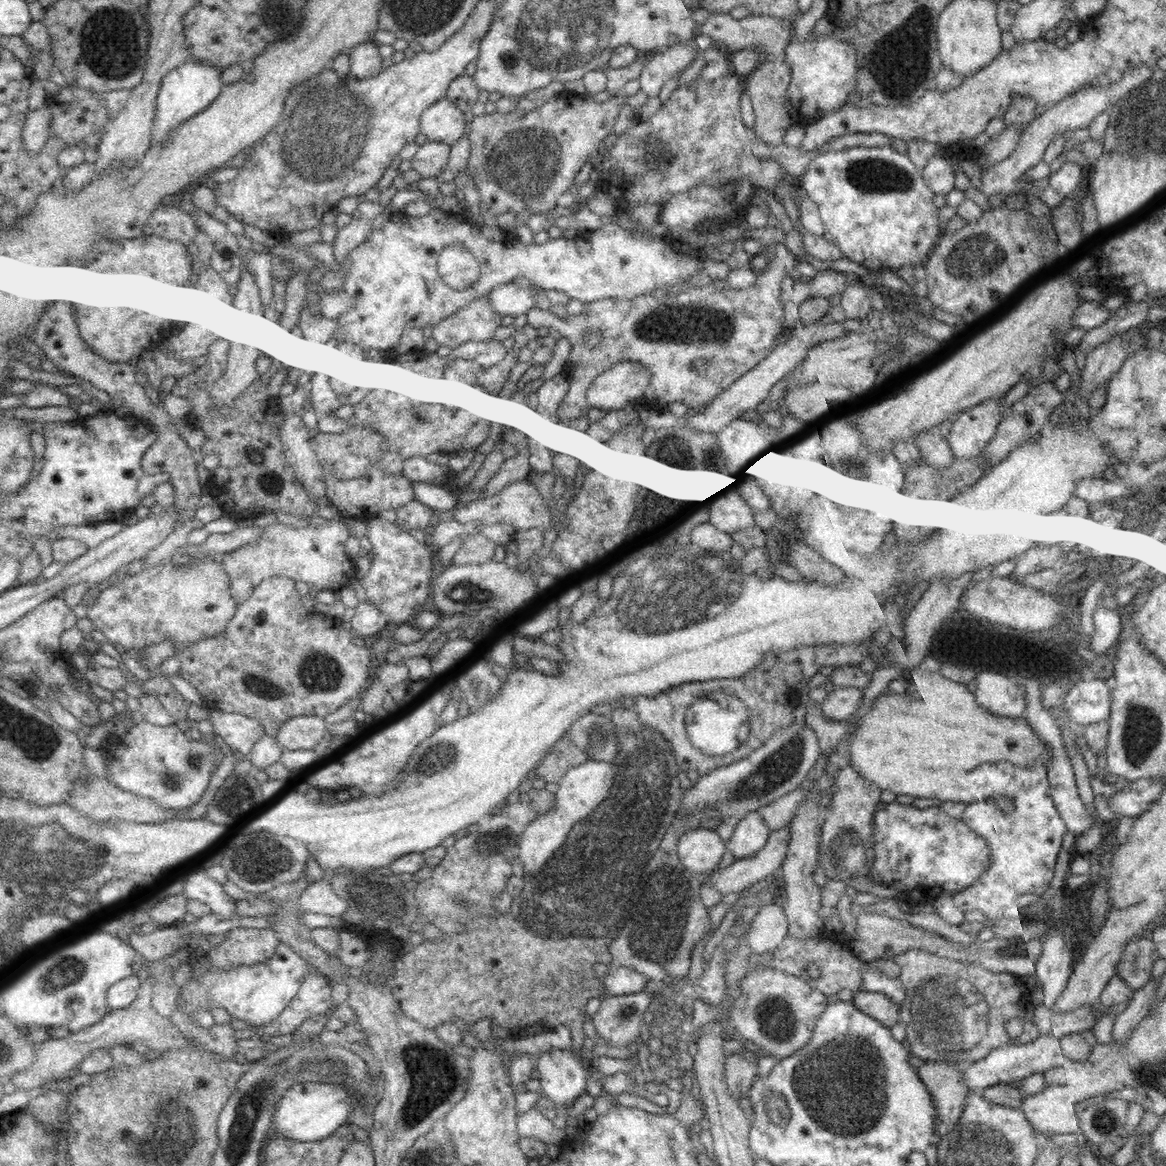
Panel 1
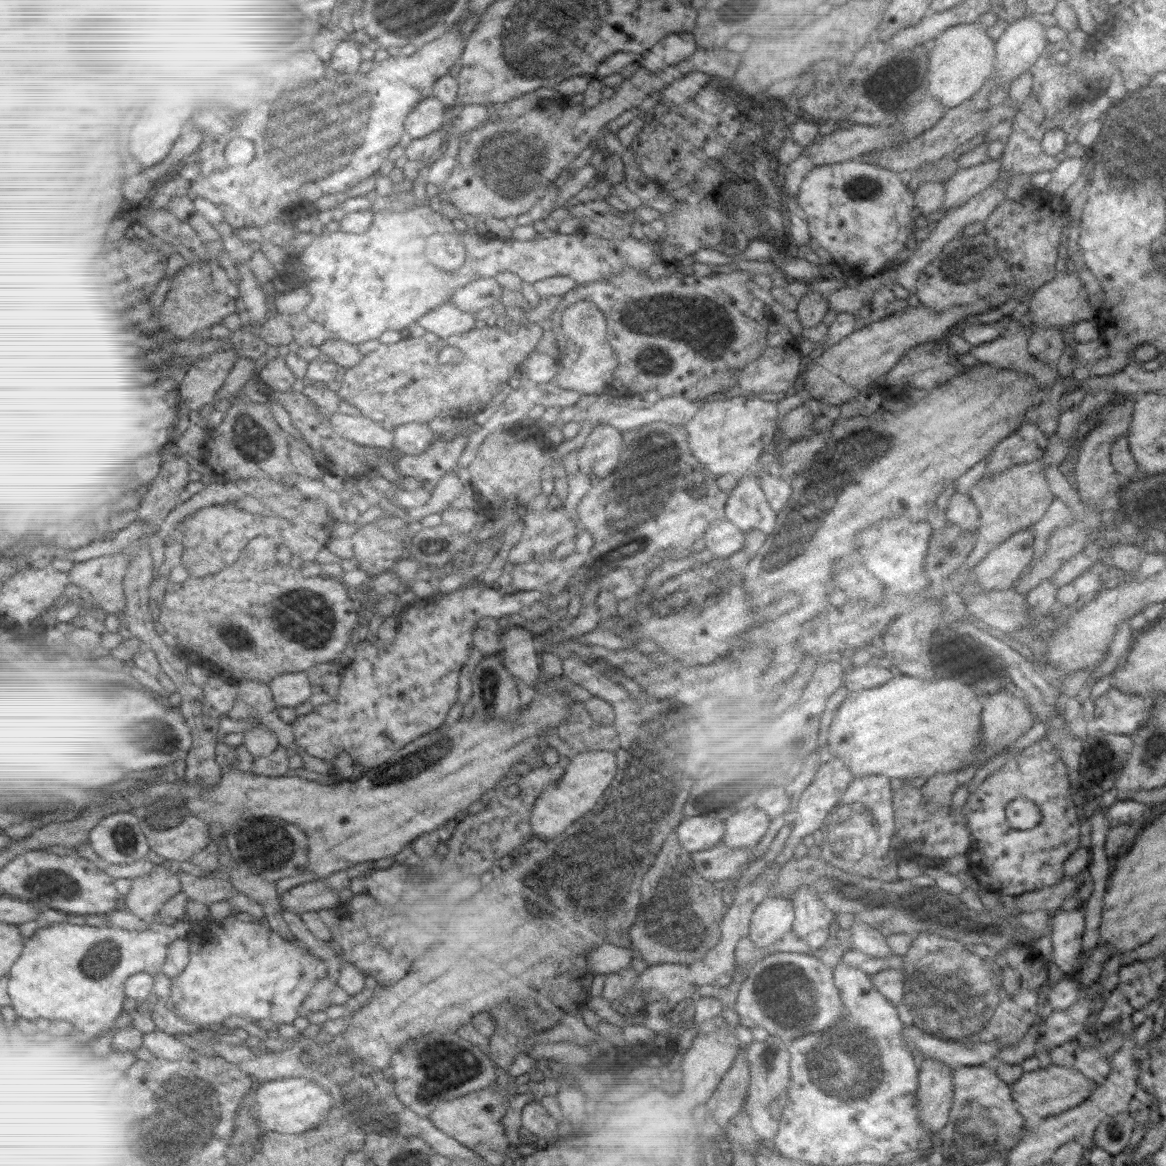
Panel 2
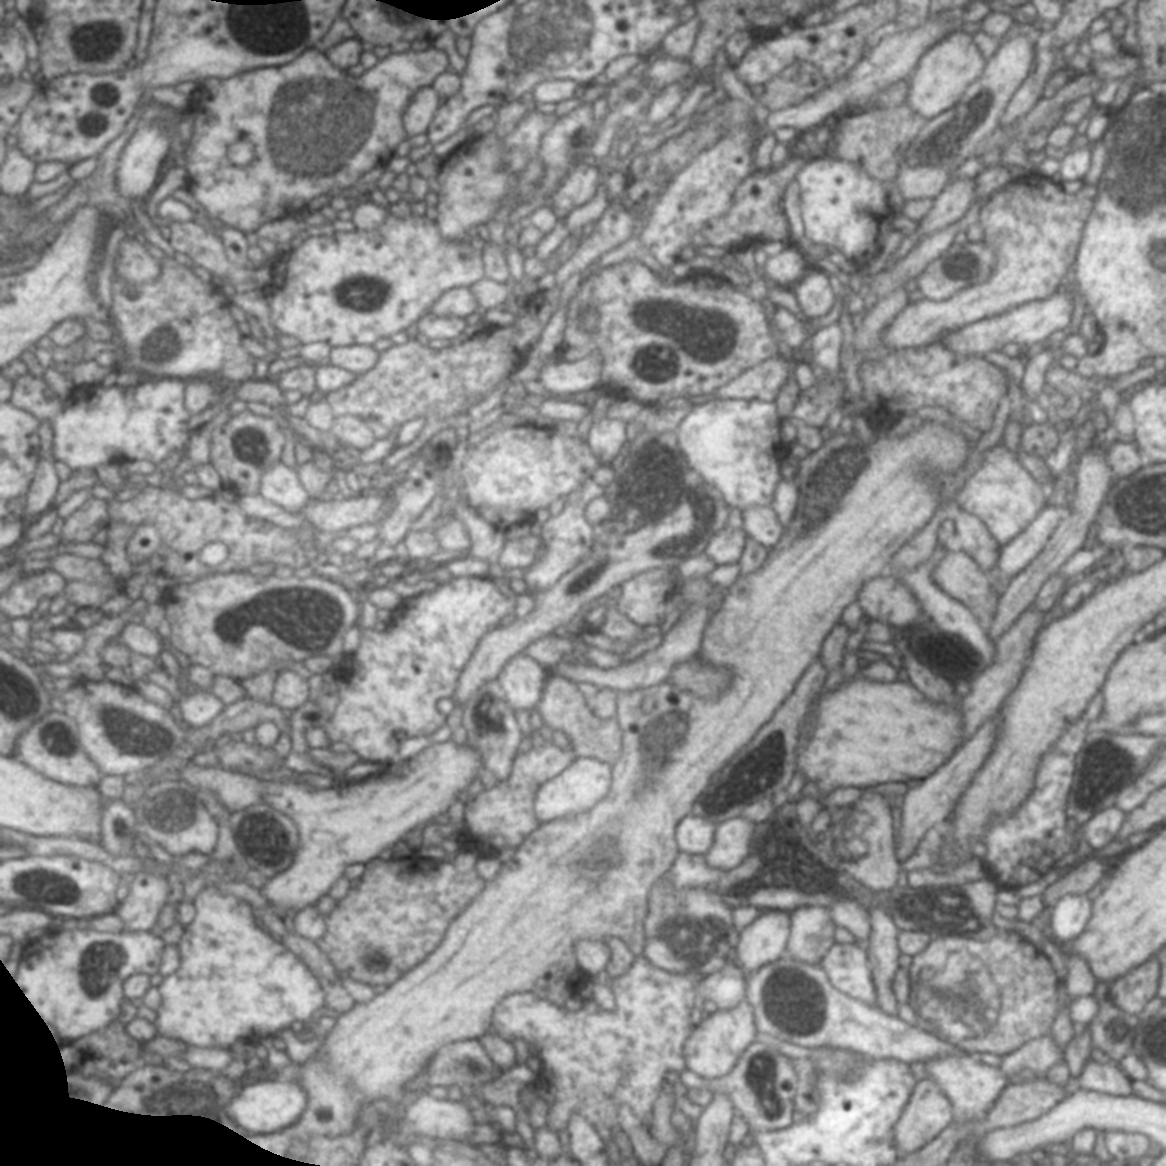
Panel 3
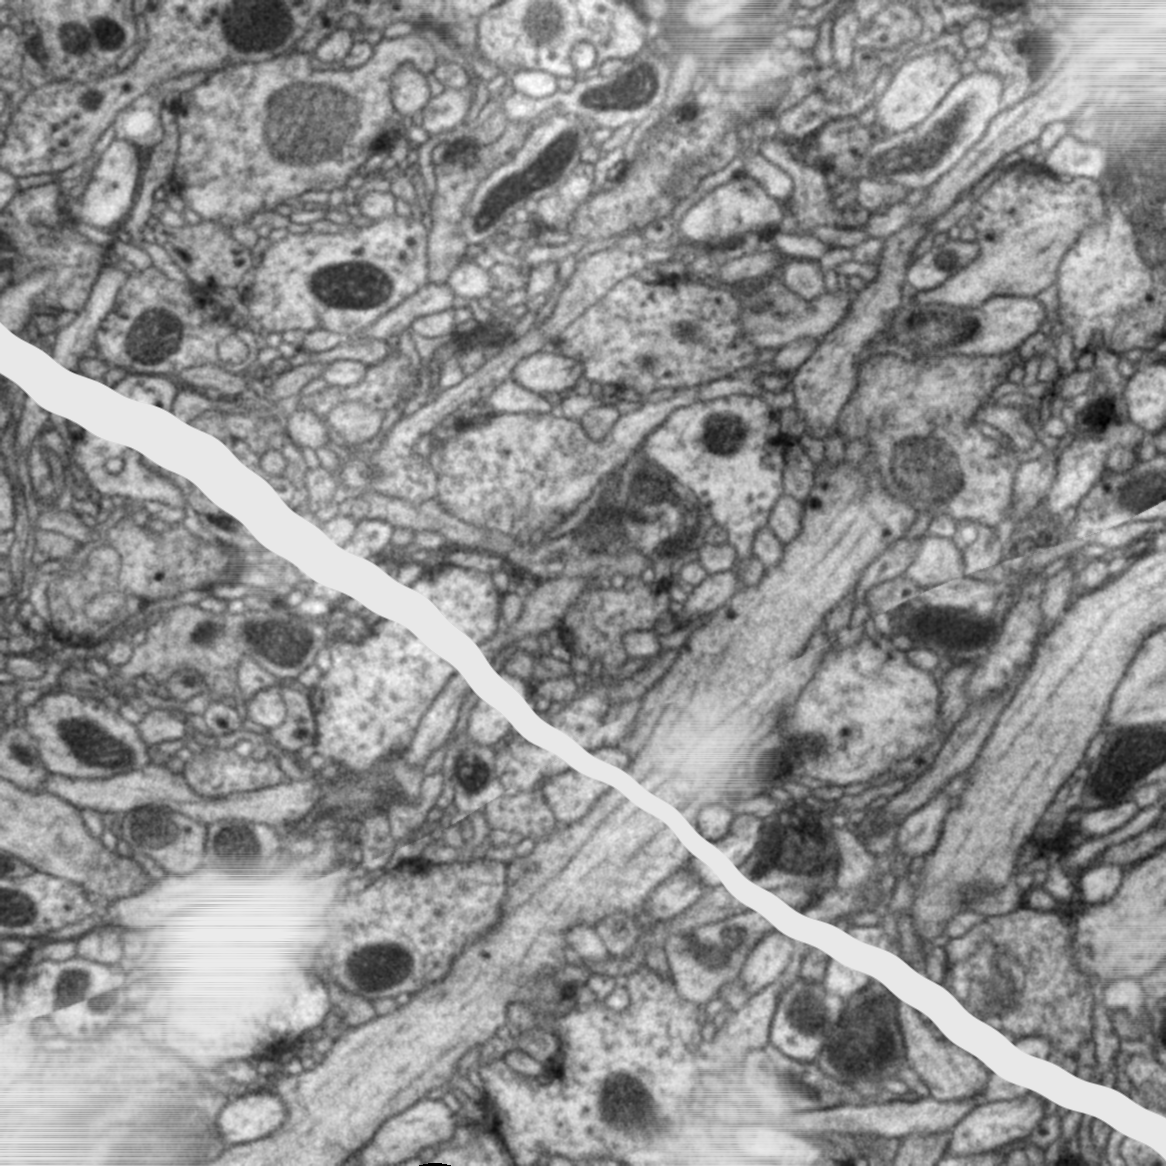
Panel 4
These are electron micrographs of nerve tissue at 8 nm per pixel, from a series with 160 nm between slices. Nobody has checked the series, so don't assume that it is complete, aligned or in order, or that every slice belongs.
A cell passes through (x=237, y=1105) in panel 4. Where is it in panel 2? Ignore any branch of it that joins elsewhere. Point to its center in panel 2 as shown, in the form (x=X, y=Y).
(x=292, y=1106)

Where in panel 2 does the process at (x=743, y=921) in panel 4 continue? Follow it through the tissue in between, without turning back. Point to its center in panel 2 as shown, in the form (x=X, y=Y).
(x=680, y=914)

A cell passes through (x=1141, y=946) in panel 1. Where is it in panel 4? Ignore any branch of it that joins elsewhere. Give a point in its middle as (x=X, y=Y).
(x=1157, y=985)

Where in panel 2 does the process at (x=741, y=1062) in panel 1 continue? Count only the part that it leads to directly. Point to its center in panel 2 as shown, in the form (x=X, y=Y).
(x=728, y=1099)

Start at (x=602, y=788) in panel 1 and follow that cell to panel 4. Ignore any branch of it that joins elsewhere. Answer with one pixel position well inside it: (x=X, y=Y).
(x=569, y=794)

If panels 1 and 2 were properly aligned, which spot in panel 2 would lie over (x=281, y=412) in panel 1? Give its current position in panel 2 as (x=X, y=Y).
(x=271, y=375)

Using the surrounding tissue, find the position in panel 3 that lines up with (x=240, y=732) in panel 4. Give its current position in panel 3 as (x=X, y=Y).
(x=265, y=714)

